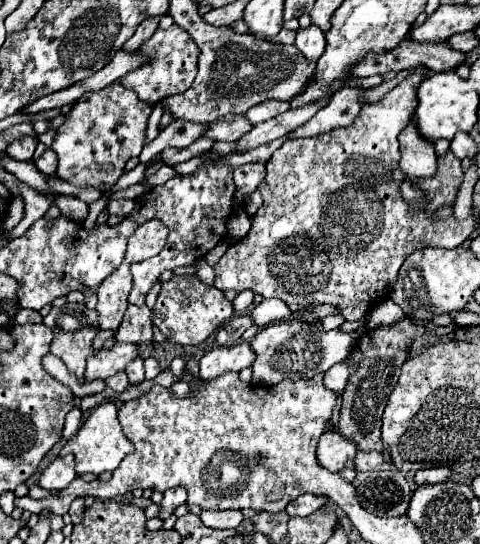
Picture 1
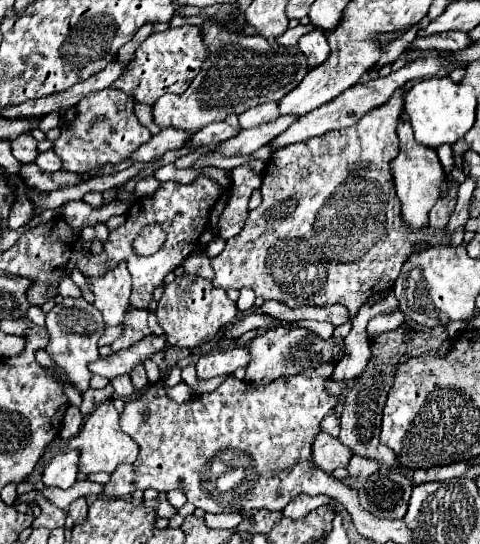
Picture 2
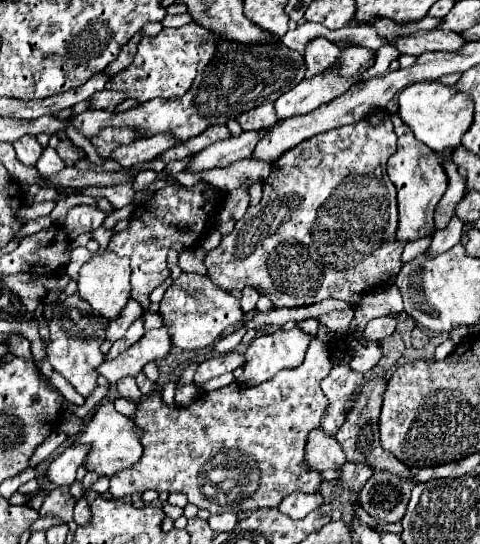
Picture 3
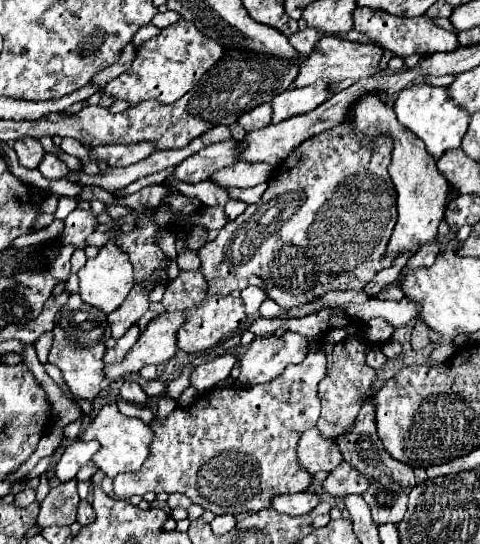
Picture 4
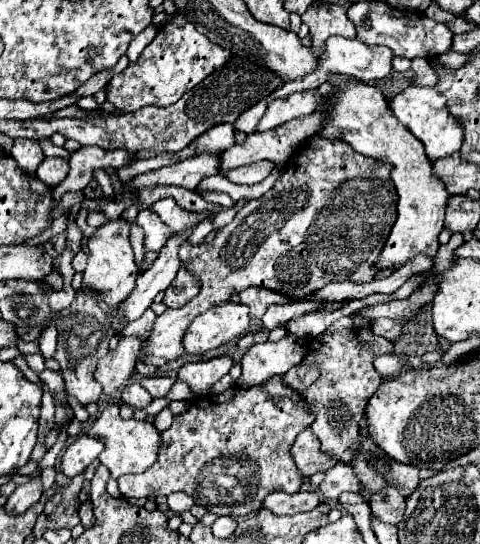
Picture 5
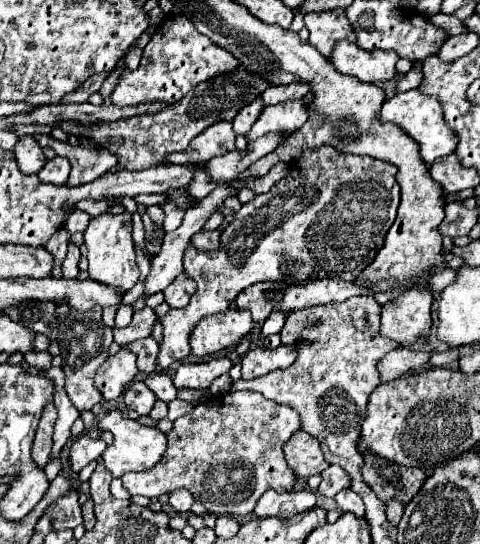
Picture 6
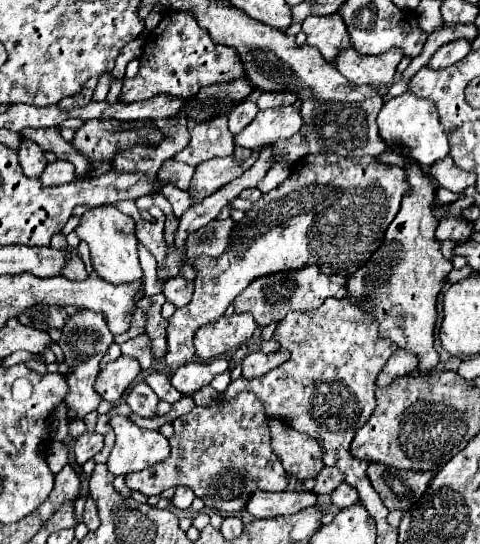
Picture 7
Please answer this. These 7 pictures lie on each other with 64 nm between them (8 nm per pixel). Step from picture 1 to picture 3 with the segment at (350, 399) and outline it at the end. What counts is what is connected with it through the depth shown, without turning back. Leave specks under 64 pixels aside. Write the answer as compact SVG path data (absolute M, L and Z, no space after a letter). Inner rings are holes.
M394 332L392 336L388 336L386 340L380 342L380 348L384 352L382 360L370 374L366 374L366 384L362 386L362 392L358 394L354 408L350 410L350 416L346 418L346 424L338 430L338 434L334 438L342 446L348 462L370 466L374 472L390 472L390 474L400 476L404 482L412 482L414 476L410 474L410 468L404 466L400 460L396 460L396 456L392 452L386 452L384 448L380 448L380 436L378 436L378 416L380 416L380 406L382 406L382 392L386 390L386 370L392 368L398 362L398 358L402 356L404 342L402 342L400 334Z

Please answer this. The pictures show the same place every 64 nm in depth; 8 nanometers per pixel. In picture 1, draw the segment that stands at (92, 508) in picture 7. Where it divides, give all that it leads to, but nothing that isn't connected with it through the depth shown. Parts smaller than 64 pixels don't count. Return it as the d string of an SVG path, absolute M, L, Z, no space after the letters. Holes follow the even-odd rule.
M76 498L76 500L70 504L68 514L72 516L72 524L80 524L80 522L82 522L84 510L86 510L86 506L84 506L84 498Z

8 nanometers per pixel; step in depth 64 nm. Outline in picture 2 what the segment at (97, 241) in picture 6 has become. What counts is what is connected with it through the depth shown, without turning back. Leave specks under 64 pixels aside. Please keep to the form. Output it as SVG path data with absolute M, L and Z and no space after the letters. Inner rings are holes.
M126 260L110 268L102 276L88 276L86 282L94 294L94 308L102 312L106 326L120 324L130 304L128 300L130 300L130 288L132 288Z

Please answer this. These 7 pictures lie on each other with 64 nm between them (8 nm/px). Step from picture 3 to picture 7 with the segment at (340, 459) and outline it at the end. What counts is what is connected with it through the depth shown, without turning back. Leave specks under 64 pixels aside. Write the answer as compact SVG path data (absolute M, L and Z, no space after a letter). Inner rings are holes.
M268 420L268 428L272 434L272 450L282 462L284 470L296 476L298 480L314 478L324 468L320 444L302 434L288 428L282 420Z

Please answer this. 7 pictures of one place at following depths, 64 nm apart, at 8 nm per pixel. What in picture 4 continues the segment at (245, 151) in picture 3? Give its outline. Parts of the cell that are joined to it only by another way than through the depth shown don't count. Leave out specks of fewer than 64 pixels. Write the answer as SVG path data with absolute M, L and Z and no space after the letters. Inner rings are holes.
M228 140L226 144L212 144L210 148L204 148L202 152L188 156L184 162L174 166L174 172L168 178L174 178L174 180L186 182L186 184L198 184L202 180L208 180L220 168L232 166L236 162L234 144L238 144L238 142Z

